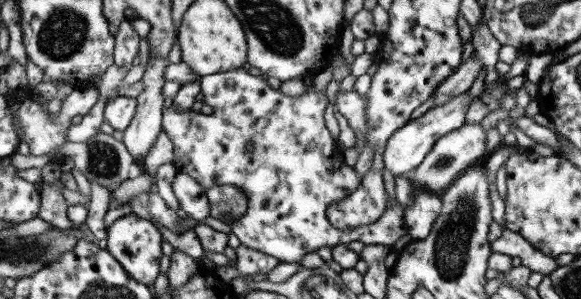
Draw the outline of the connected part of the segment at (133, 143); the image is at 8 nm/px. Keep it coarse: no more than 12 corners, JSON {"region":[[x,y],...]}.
{"region":[[166,58],[148,61],[135,114],[122,131],[133,163],[162,129]]}

